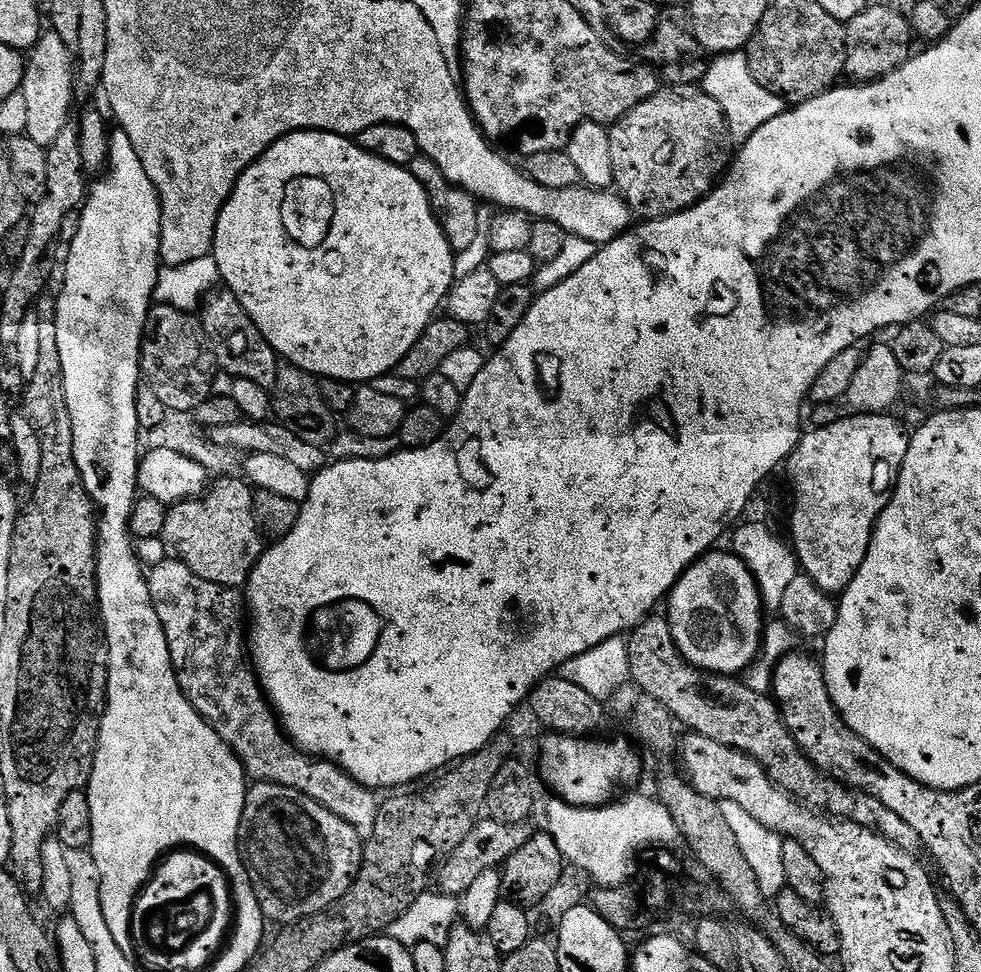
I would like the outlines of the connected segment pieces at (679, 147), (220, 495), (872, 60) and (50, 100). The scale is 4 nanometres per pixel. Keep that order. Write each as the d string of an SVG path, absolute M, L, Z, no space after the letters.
M695 84L661 87L649 100L634 106L621 120L611 125L608 133L615 191L624 197L633 213L644 220L673 216L675 212L694 206L716 187L721 177L727 173L734 156L722 106L718 106L718 102L714 102L714 98L710 98L703 87Z
M228 476L217 484L215 481L204 495L197 496L195 500L183 500L181 504L171 505L166 526L160 535L171 559L182 562L194 570L198 578L206 578L206 582L237 590L247 585L262 555L262 533L256 526L252 509L254 489L247 479L239 479Z
M884 4L866 6L862 14L847 21L844 29L846 34L846 62L844 70L847 79L852 82L871 82L889 76L898 70L913 55L912 40L914 33L909 17L903 16L895 7L887 8Z
M51 30L41 35L40 41L27 53L22 91L26 94L26 134L34 142L50 145L70 123L72 112L72 80L74 84L73 49Z

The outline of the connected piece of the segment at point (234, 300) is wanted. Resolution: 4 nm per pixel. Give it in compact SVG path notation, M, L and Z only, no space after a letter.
M226 286L217 287L204 298L202 308L202 323L212 352L216 356L216 363L221 369L229 372L229 377L237 380L250 380L267 388L275 389L276 375L282 367L275 350L266 342L266 338L254 326L250 314L238 302L238 298Z

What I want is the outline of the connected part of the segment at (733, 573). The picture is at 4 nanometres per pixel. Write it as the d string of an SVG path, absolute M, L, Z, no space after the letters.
M709 550L700 556L685 572L680 575L666 597L668 612L666 619L678 650L705 674L719 674L735 677L736 672L744 672L752 663L757 663L762 652L764 630L766 627L766 612L760 601L760 591L750 574L750 570L731 550Z

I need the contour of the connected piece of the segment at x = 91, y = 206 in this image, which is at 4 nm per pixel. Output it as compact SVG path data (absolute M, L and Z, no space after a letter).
M119 130L111 133L108 142L108 162L104 177L100 181L91 185L90 191L82 205L79 213L80 225L76 228L76 237L72 240L72 249L68 252L68 261L63 261L62 276L64 272L64 285L56 296L56 321L58 322L58 351L62 353L62 374L64 375L64 385L66 386L66 406L70 410L70 418L74 426L74 462L78 462L78 468L82 474L82 482L86 486L88 496L98 509L98 547L96 550L96 598L98 601L98 619L102 625L103 635L108 641L108 703L104 706L104 716L100 720L100 740L96 743L96 757L92 767L92 776L88 780L88 801L90 802L90 814L94 818L94 834L92 835L92 847L90 849L94 862L98 862L98 874L102 874L102 914L106 914L106 926L110 926L110 934L114 934L114 942L127 947L128 922L130 919L130 909L136 905L136 891L142 886L144 877L150 874L150 858L156 856L159 848L169 848L175 840L193 840L200 848L208 848L216 860L224 860L220 864L220 888L215 888L216 900L222 904L222 898L226 896L226 874L232 871L234 878L228 878L230 882L242 882L241 873L245 871L244 858L240 855L240 813L246 806L246 798L250 787L249 777L246 775L242 762L232 752L231 746L217 734L217 732L207 724L190 706L190 702L182 694L178 686L178 678L174 674L174 666L170 658L170 650L166 642L166 634L162 630L162 622L158 622L158 614L154 610L154 602L150 598L148 581L145 569L136 557L134 547L134 537L130 530L130 514L132 506L138 499L138 489L140 486L140 461L142 459L142 447L140 448L140 436L142 429L138 426L138 414L134 414L134 398L136 397L136 387L142 382L140 370L140 346L144 338L144 327L148 310L154 303L154 293L158 274L162 267L160 259L160 223L162 222L162 206L160 205L160 195L150 182L150 174L146 174L146 166L142 166L142 158L134 154L134 146L130 146L130 138Z

